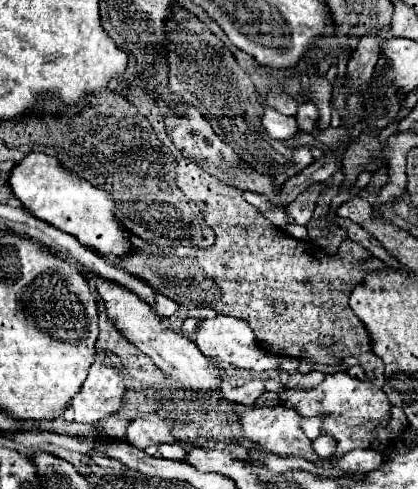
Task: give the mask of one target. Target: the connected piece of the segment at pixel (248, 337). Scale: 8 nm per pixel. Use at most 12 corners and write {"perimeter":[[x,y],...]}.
{"perimeter":[[241,318],[201,320],[195,344],[215,362],[279,370]]}

